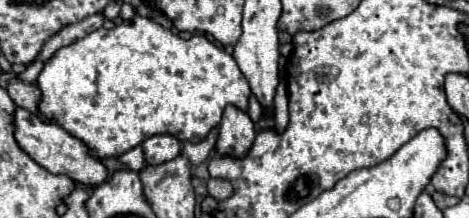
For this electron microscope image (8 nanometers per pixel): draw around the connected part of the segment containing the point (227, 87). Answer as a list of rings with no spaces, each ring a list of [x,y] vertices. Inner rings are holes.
[[[132,17],[112,29],[100,27],[74,45],[58,49],[44,65],[36,85],[42,91],[38,105],[40,113],[66,129],[70,135],[84,141],[90,153],[98,159],[122,155],[150,135],[174,135],[180,141],[200,143],[206,135],[218,127],[222,113],[228,105],[248,111],[248,99],[252,95],[248,81],[238,69],[234,57],[208,41],[204,35],[182,39],[170,29],[148,17]]]

